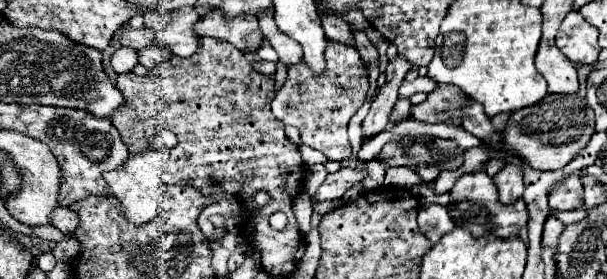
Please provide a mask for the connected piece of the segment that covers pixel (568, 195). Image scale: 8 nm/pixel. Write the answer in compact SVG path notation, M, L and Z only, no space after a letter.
M571 175L549 193L549 207L555 211L581 209L581 177Z

